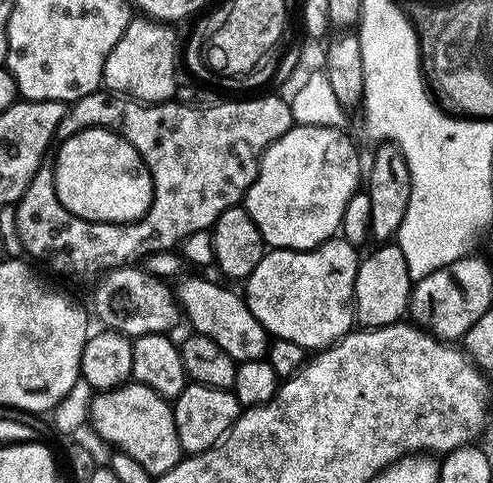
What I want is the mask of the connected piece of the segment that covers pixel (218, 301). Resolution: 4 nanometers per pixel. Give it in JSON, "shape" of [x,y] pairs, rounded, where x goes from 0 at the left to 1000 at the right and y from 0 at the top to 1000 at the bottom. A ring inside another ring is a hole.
{"shape":[[[377,578],[357,594],[357,615],[373,642],[373,660],[387,669],[400,692],[422,698],[483,752],[542,741],[552,696],[519,665],[511,640],[503,640],[497,617],[426,578]]]}

